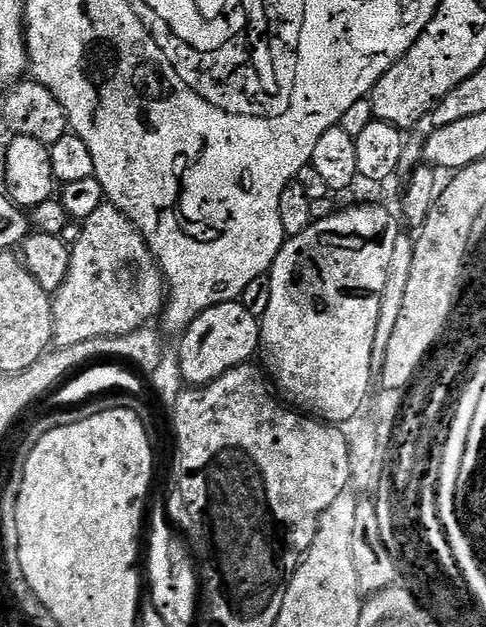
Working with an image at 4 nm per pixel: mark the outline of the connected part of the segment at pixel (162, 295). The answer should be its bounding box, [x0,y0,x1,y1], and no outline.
[52,202,167,347]

